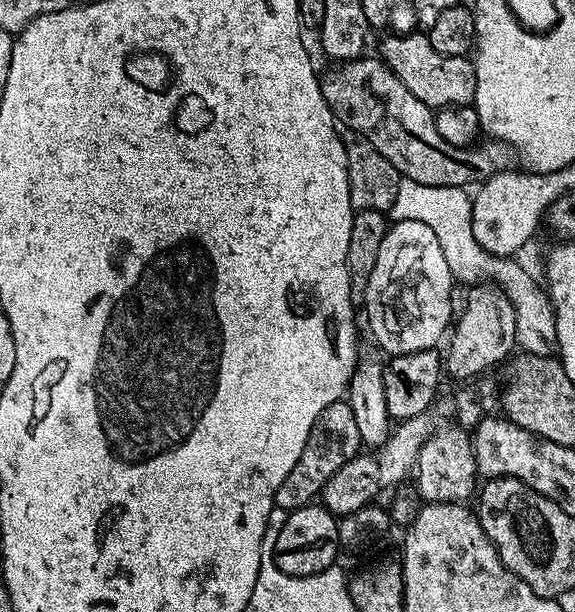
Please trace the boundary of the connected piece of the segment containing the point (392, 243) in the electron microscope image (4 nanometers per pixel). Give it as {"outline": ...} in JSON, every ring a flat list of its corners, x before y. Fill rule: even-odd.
{"outline":[[422,221,393,222,388,228,386,237,382,237,382,249,378,249,374,273,370,273,370,281,362,296,364,307,368,310,368,327,376,338,375,346,388,357,433,350,437,346,436,342,440,338,441,340,445,338,454,319,452,287,454,288,452,270,450,265,446,265,442,245,438,245,434,229,430,229,430,225,422,225]]}

